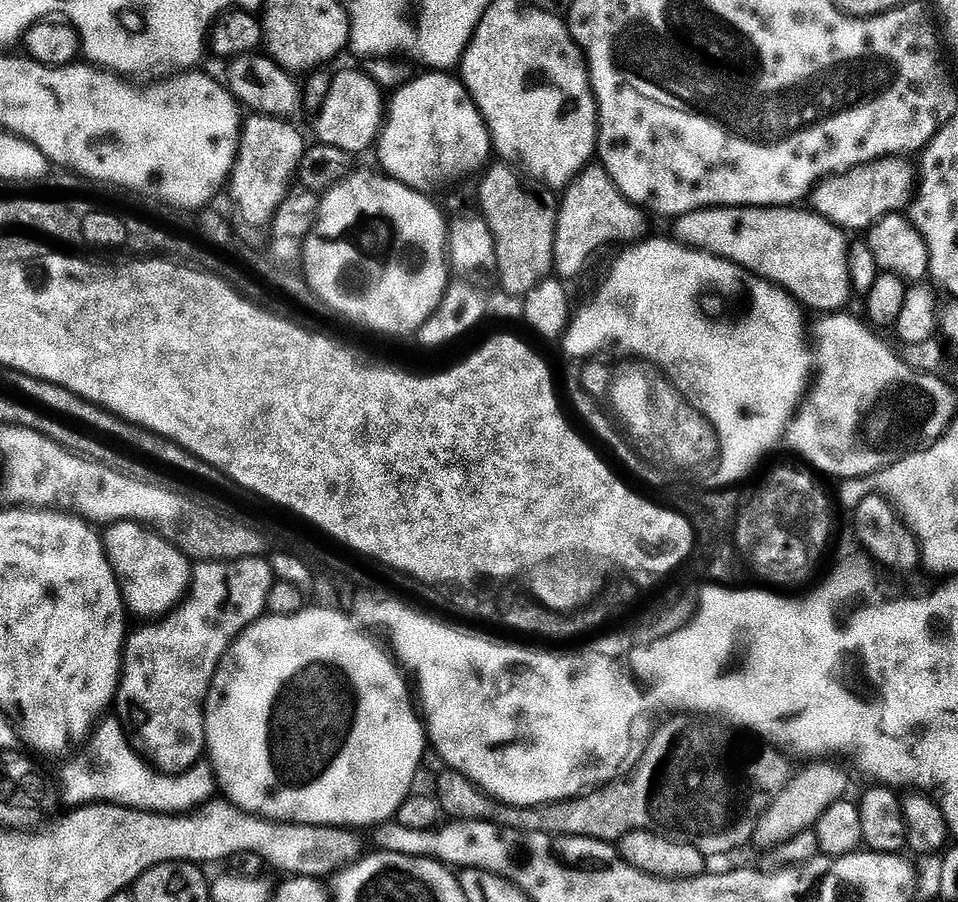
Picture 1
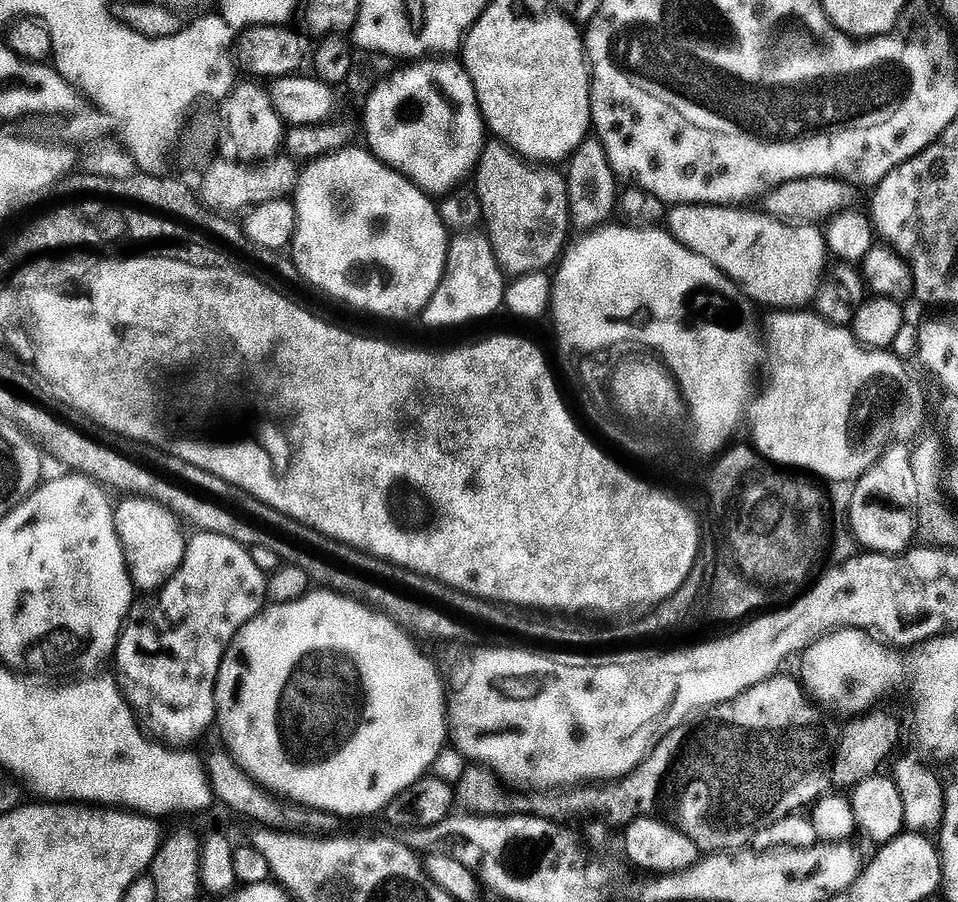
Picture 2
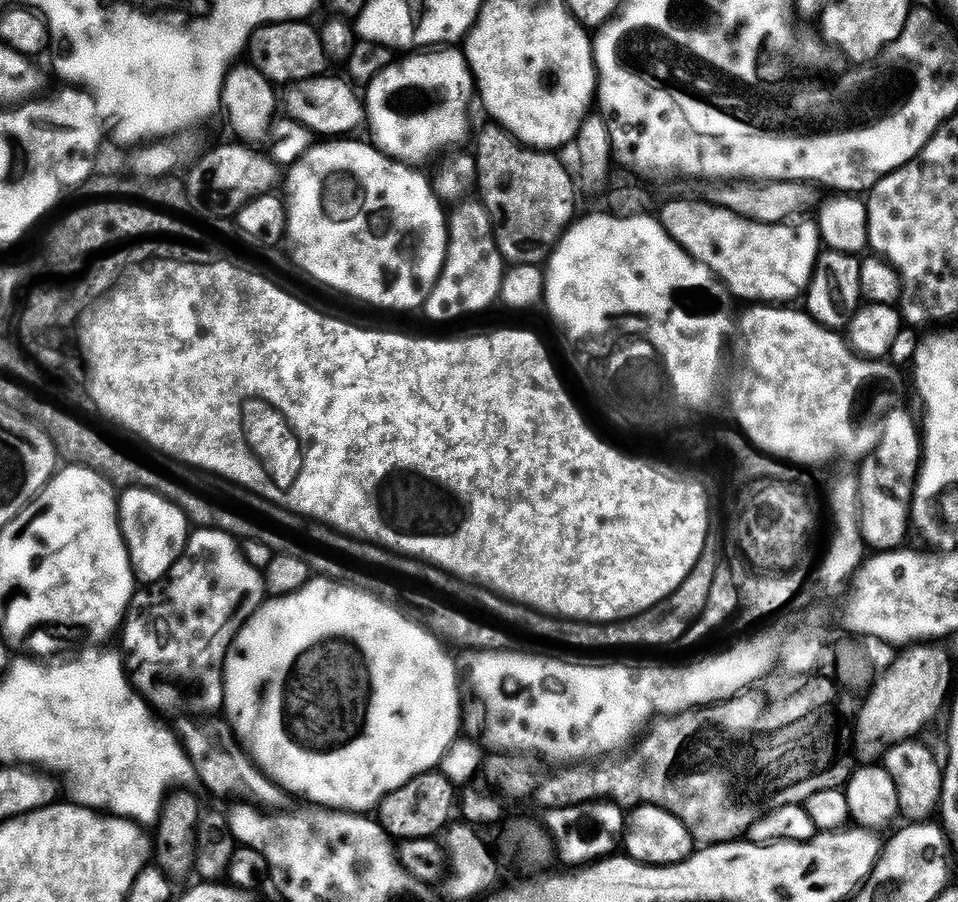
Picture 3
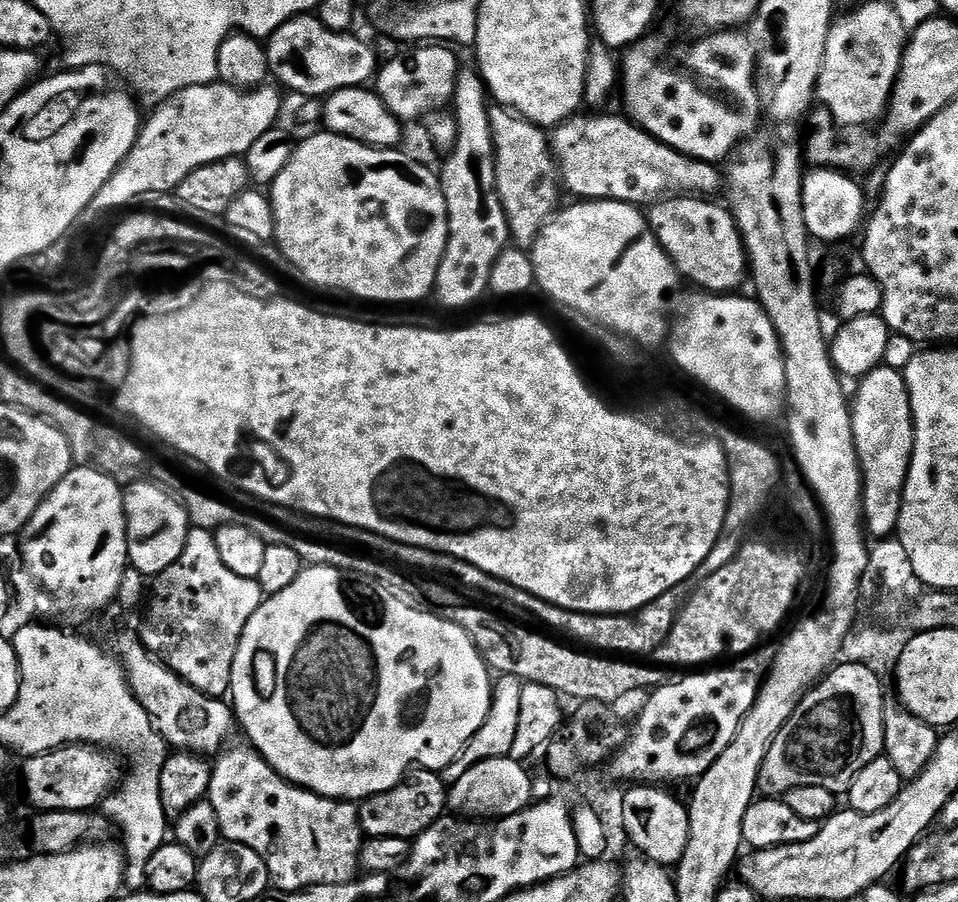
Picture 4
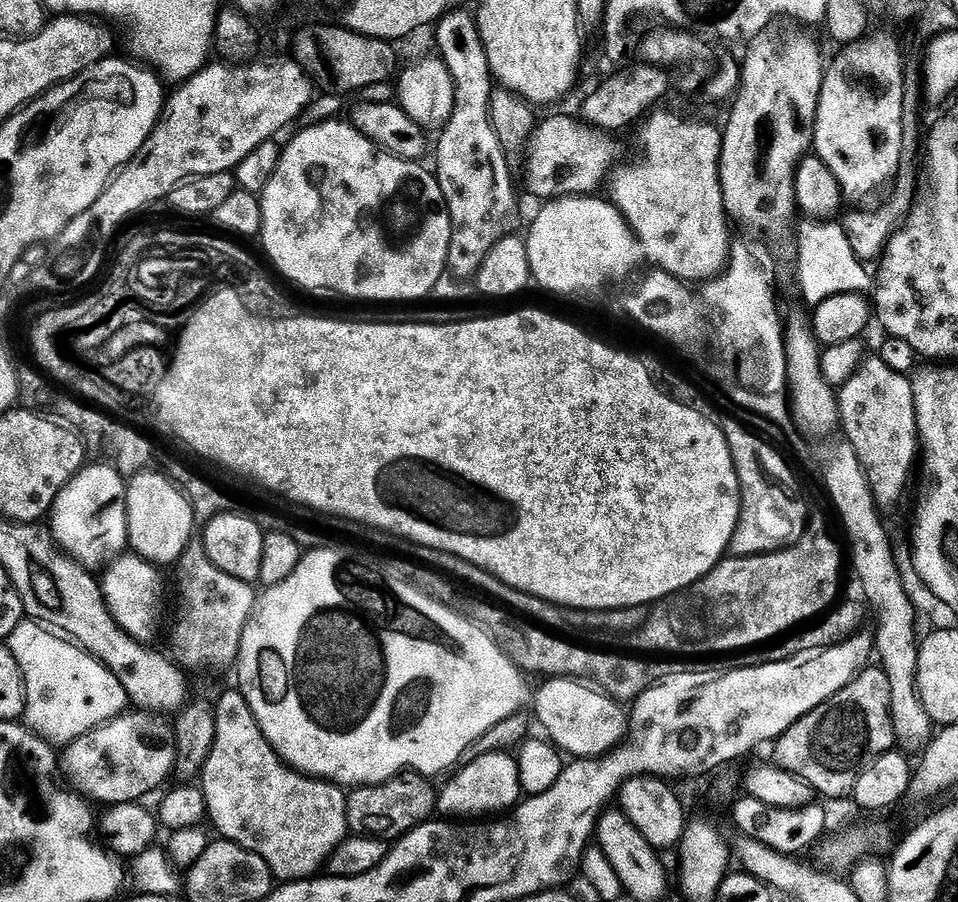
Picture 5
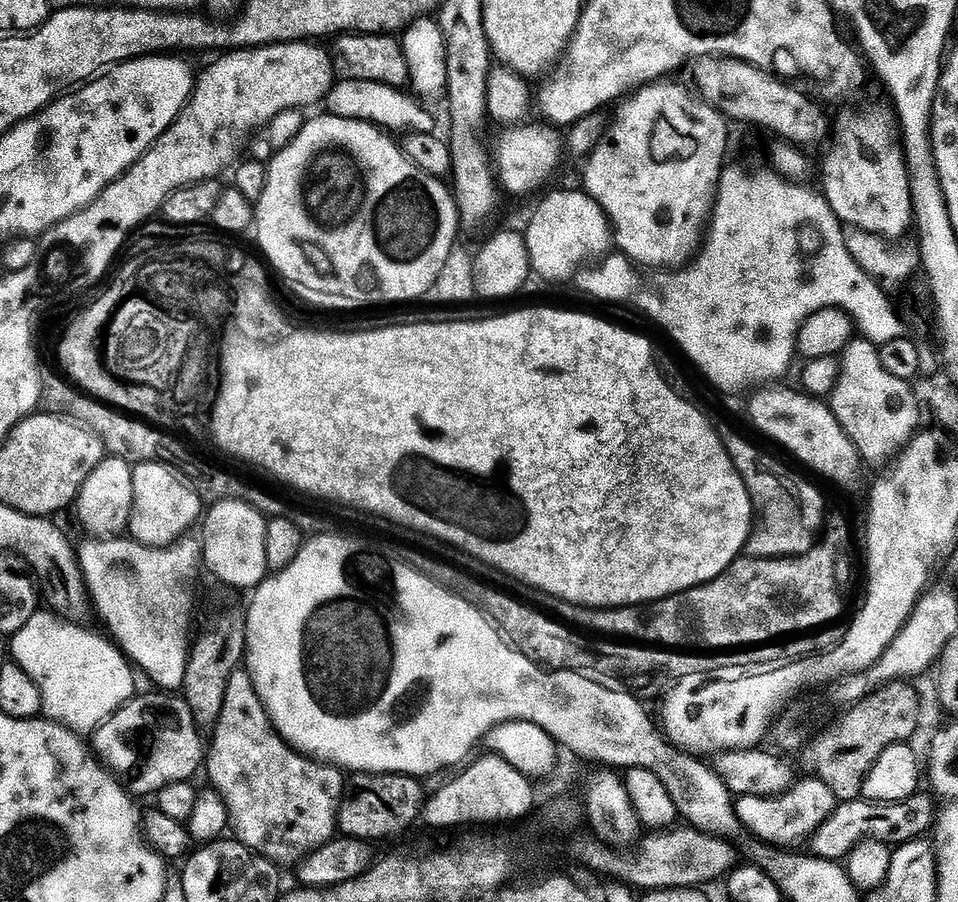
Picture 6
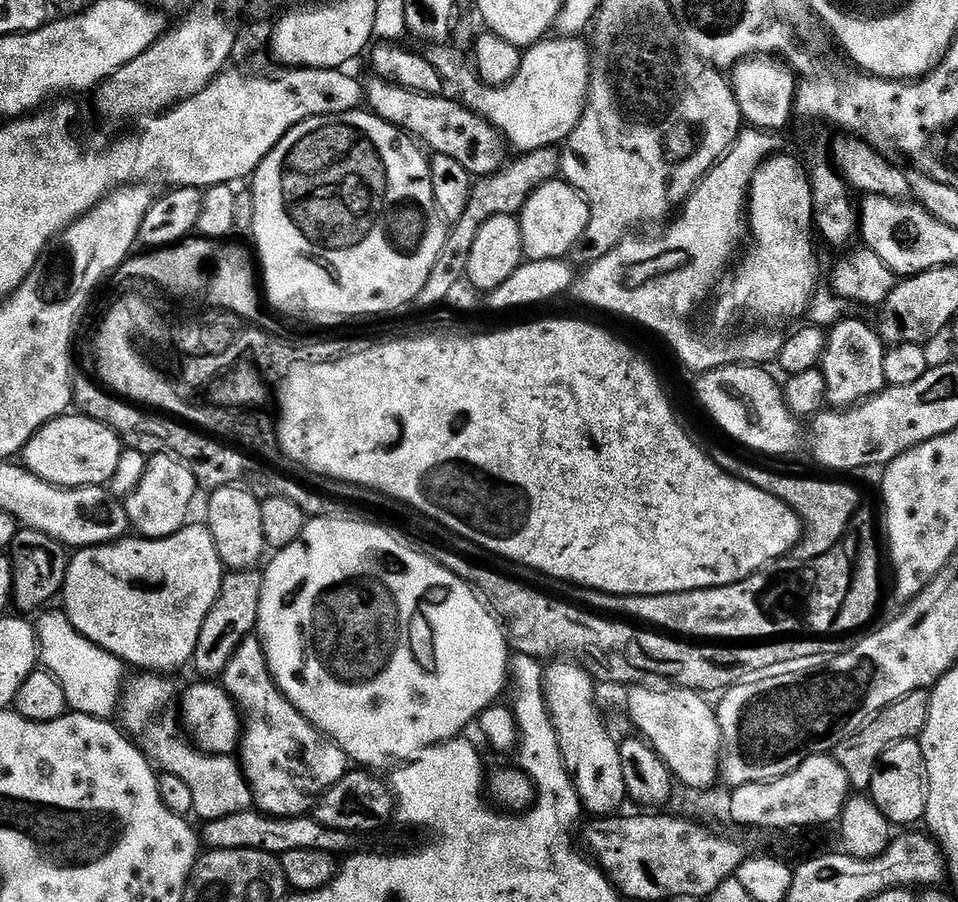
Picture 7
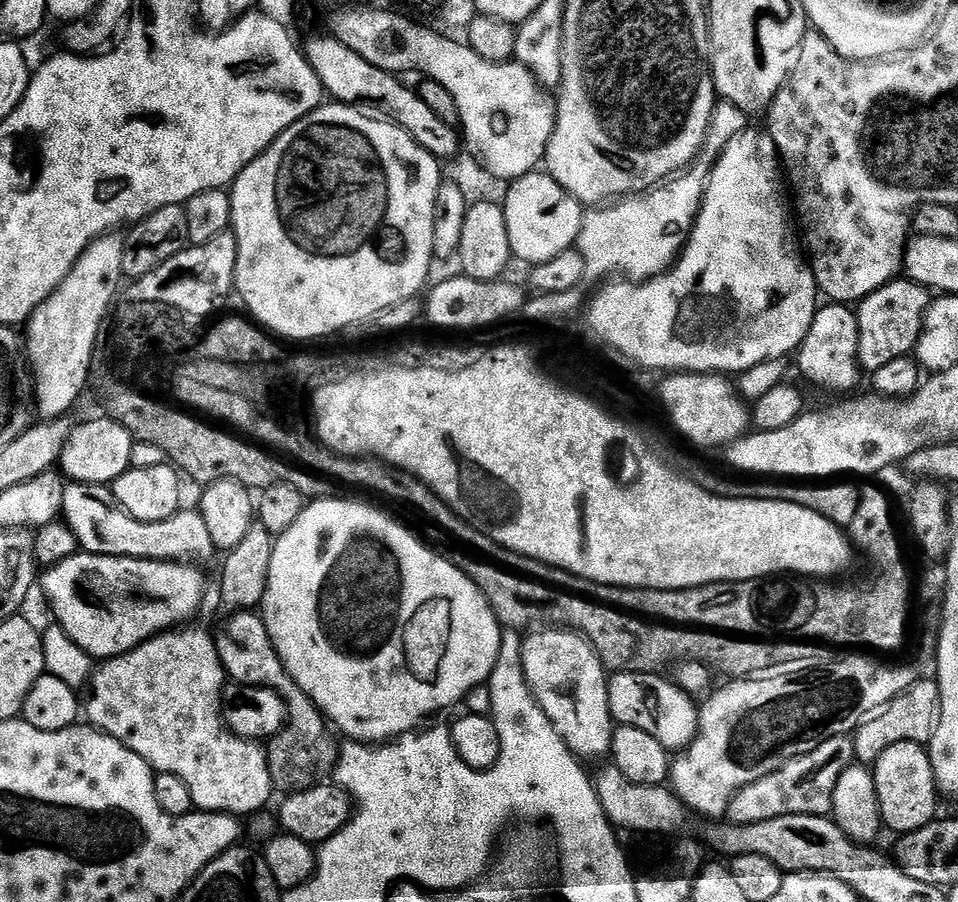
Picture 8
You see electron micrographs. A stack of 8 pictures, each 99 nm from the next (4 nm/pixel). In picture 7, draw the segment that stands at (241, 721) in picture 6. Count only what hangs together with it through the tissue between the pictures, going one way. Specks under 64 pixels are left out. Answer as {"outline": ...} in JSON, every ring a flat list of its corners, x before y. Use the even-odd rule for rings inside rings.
{"outline":[[255,635,248,636,234,650,234,658,230,658,222,677,222,687,242,713,238,763,252,790,253,805,269,817,303,817,311,813,314,802,348,775,350,757,317,732,282,695]]}

